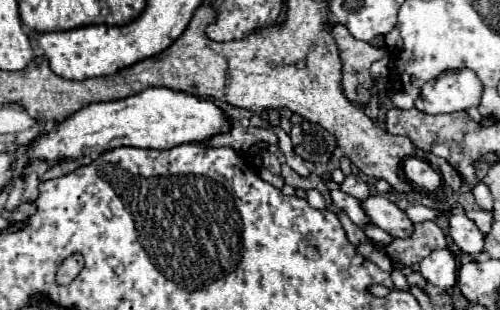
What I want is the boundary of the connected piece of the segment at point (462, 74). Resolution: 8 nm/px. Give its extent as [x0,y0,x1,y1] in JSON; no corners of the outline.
[415,69,483,113]

